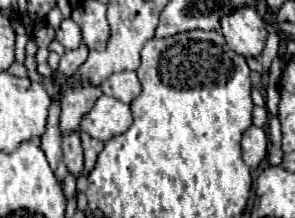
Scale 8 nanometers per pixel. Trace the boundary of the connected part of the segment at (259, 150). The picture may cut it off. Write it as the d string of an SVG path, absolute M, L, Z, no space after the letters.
M252 125L252 127L248 127L248 131L244 131L242 153L244 153L244 163L250 169L256 169L260 165L260 161L266 155L266 145L268 145L268 139L266 139L264 129Z

